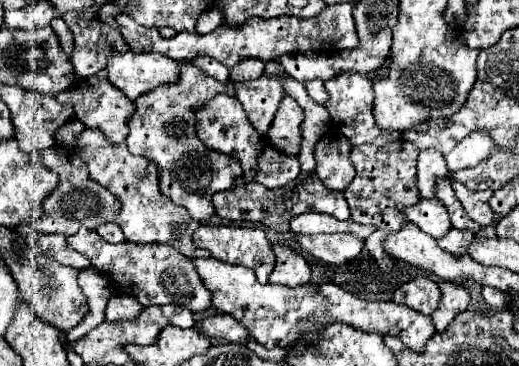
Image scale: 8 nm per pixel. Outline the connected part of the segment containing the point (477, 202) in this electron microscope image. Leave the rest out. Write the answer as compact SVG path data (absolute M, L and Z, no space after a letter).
M452 182L452 190L458 196L466 216L470 216L474 222L488 226L494 220L494 212L488 206L488 198L492 196L492 192L488 190L486 192L468 192L464 184L458 184L458 182Z

